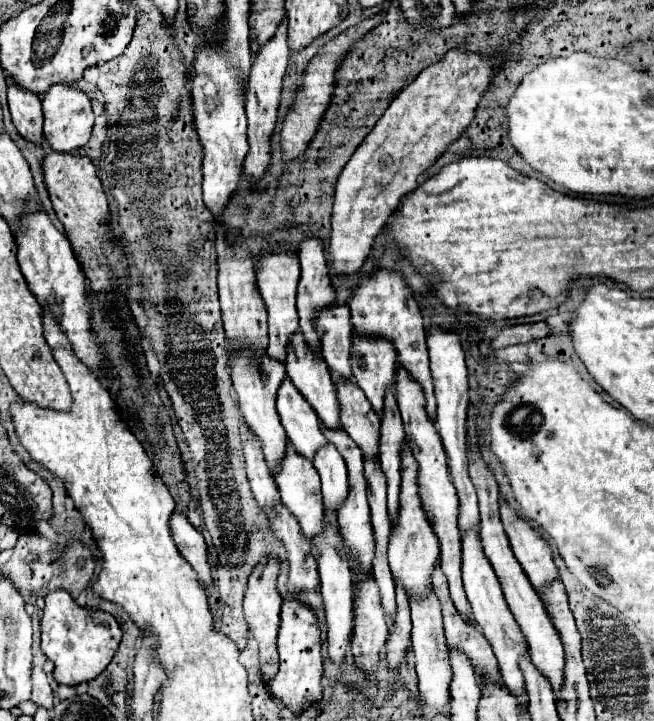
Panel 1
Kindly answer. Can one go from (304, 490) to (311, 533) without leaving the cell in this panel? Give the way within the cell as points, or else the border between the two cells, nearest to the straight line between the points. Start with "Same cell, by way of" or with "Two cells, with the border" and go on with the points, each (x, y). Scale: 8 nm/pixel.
Same cell, by way of (303, 503)

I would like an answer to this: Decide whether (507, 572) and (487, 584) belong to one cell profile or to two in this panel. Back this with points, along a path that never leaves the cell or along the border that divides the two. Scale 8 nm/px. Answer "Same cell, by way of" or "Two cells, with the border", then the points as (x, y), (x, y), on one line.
Two cells, with the border (479, 529), (481, 547), (489, 563), (492, 565), (493, 571), (496, 573), (506, 604), (527, 640), (529, 652)

